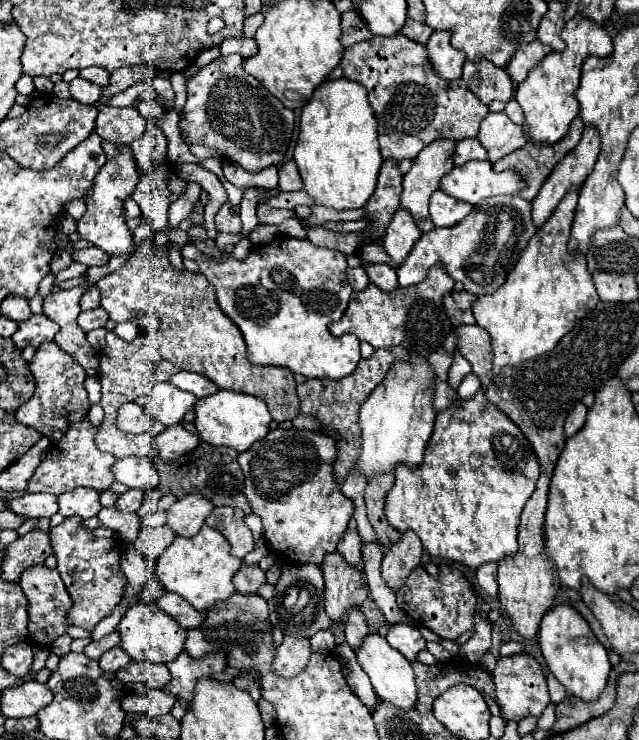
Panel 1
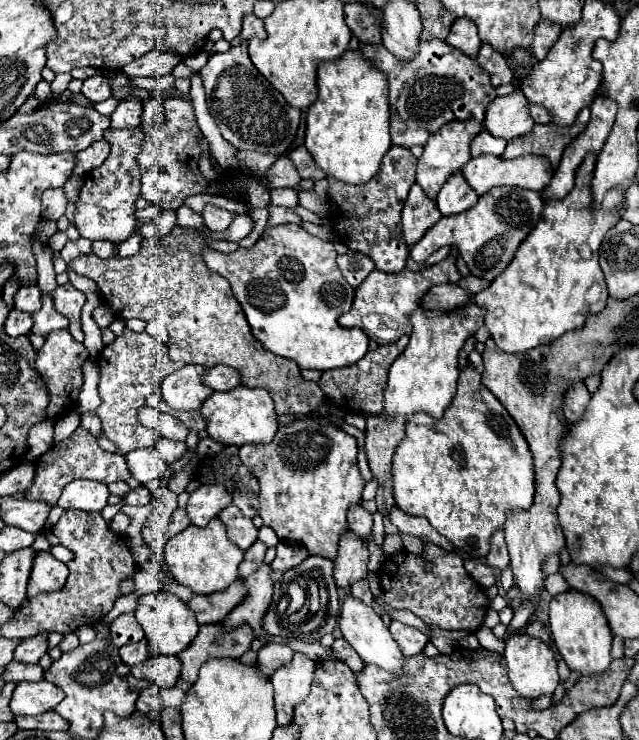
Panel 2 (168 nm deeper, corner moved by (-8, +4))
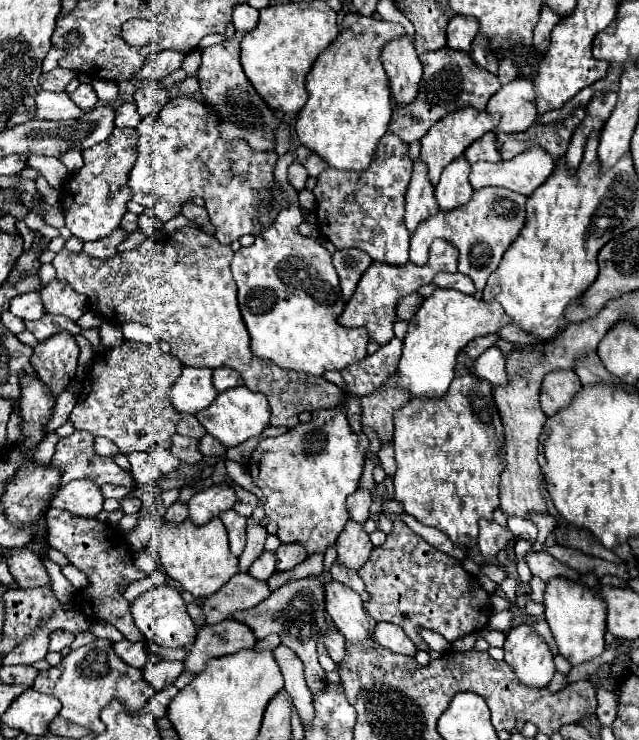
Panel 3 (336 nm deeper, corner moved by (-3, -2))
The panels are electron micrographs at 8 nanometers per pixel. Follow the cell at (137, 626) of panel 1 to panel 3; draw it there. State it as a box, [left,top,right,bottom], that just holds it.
[132,585,198,647]

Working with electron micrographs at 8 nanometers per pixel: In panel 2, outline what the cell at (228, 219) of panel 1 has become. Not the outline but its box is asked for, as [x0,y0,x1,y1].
[201,205,233,231]

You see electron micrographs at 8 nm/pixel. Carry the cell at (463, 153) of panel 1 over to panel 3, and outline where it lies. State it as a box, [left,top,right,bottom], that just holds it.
[464,133,500,163]

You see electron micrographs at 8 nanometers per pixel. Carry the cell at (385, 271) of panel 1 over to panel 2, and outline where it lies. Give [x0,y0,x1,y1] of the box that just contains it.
[327,145,417,273]

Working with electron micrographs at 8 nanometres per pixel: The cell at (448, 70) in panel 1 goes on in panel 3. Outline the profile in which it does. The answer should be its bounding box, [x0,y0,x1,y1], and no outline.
[446,15,478,51]

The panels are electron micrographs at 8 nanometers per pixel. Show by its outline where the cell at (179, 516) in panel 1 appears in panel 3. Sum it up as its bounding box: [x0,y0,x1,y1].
[188,483,236,525]

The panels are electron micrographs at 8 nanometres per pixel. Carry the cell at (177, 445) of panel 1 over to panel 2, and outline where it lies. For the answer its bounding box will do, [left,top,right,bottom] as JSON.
[155,437,187,463]

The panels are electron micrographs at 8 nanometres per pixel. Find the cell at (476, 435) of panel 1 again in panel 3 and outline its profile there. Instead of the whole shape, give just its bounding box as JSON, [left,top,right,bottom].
[394,353,504,549]

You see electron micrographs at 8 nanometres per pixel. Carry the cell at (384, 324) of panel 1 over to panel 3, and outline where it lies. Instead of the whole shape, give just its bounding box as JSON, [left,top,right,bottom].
[338,239,458,345]

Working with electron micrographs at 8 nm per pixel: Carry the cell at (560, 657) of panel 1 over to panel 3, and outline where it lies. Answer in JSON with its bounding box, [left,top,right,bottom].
[544,579,606,667]

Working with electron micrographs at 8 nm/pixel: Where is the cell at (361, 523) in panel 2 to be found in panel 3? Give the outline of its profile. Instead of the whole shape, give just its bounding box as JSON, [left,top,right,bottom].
[346,489,372,525]

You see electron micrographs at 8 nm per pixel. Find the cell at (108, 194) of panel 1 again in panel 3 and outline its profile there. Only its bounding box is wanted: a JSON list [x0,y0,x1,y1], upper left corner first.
[60,127,138,243]

